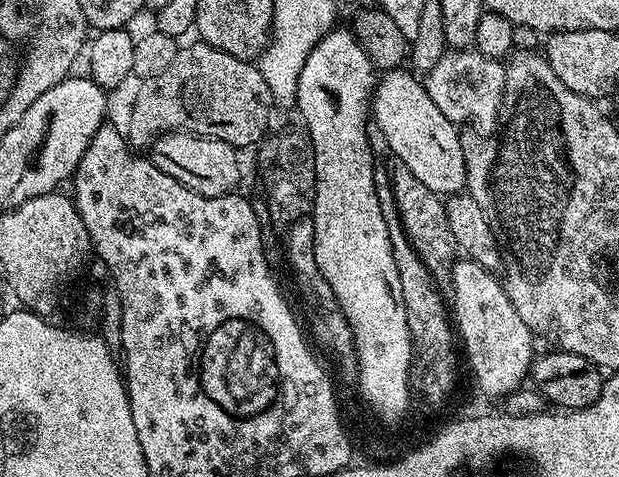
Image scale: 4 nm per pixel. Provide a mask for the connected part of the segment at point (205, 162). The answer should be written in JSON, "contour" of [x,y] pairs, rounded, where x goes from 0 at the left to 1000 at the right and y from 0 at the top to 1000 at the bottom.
{"contour":[[[271,275],[250,294],[241,331],[260,363],[273,363],[273,371],[292,379],[292,388],[312,396],[312,405],[351,413],[372,409],[384,394],[380,390],[386,384],[386,325],[388,319],[363,296],[304,283],[300,275]]]}

